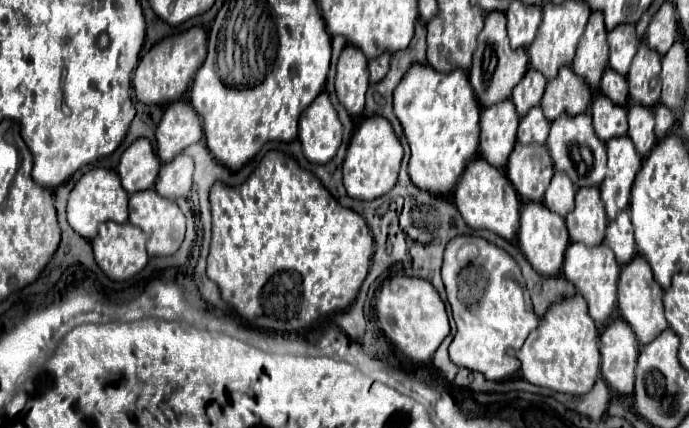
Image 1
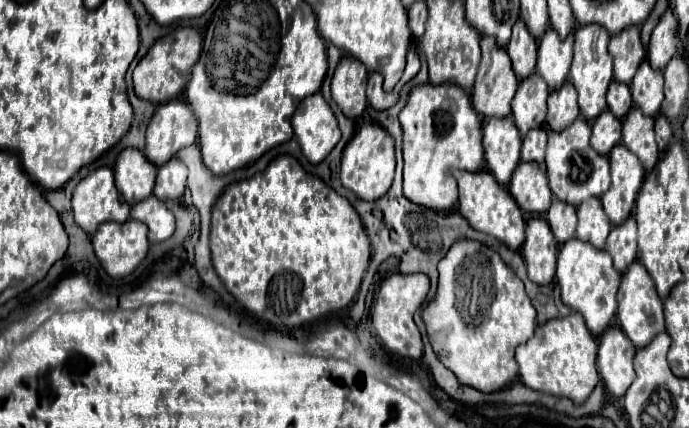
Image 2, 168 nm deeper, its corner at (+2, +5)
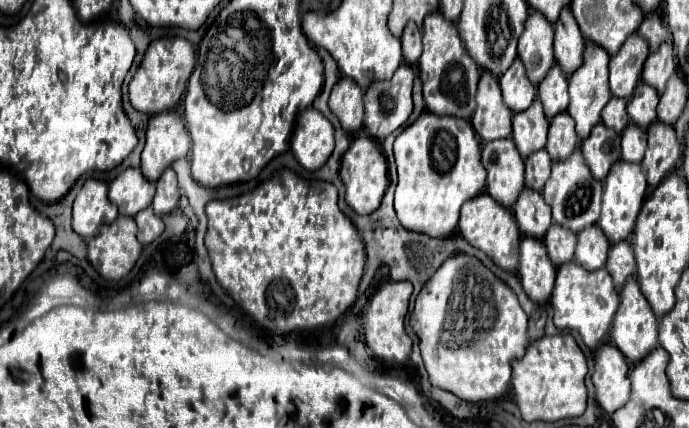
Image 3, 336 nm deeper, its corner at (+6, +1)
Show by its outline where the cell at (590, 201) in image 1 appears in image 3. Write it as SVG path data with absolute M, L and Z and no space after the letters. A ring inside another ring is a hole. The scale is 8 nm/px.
M588 225L578 235L578 245L576 245L574 259L584 269L596 271L596 269L604 267L604 257L606 257L608 245L610 245L610 241L604 237L600 227L598 225Z

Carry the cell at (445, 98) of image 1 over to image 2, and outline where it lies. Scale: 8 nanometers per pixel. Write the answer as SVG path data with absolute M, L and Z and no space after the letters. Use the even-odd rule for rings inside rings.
M420 85L412 89L406 107L400 111L402 123L402 153L404 153L404 197L412 203L436 209L436 213L448 213L458 203L458 181L452 177L454 171L478 173L484 165L482 149L482 117L474 111L472 101L466 91L456 89L456 85Z

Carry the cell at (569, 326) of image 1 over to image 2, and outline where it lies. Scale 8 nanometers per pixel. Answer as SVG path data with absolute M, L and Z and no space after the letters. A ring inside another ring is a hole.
M570 313L566 319L552 319L536 327L534 335L516 347L520 381L534 391L566 397L574 405L582 405L590 397L592 389L600 383L596 369L596 349L598 343L586 329L580 313Z

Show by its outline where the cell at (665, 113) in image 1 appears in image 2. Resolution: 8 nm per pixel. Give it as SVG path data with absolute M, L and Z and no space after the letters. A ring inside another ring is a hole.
M664 115L656 117L656 139L660 153L664 153L664 149L668 149L668 145L672 143L672 127Z

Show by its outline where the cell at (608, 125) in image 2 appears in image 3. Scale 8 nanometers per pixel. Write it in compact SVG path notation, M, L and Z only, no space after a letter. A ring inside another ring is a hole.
M600 123L582 141L582 151L592 175L602 181L608 175L610 165L620 159L620 135Z

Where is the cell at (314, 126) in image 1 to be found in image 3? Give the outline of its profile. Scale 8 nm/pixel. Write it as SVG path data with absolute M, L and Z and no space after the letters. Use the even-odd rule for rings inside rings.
M306 109L298 115L292 133L292 151L298 163L308 169L320 169L334 149L334 127L316 109Z

